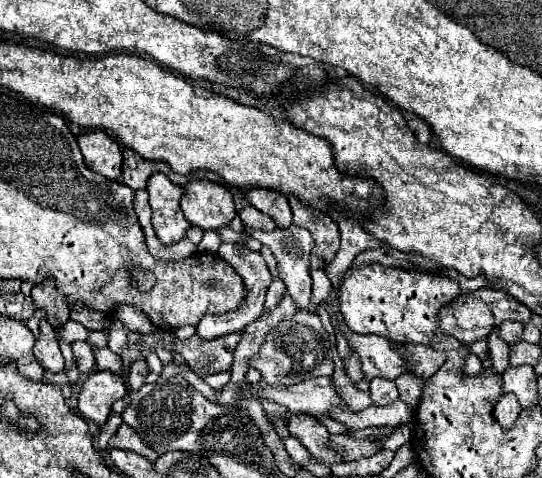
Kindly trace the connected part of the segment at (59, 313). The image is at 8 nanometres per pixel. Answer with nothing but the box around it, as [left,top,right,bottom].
[32,281,70,329]

